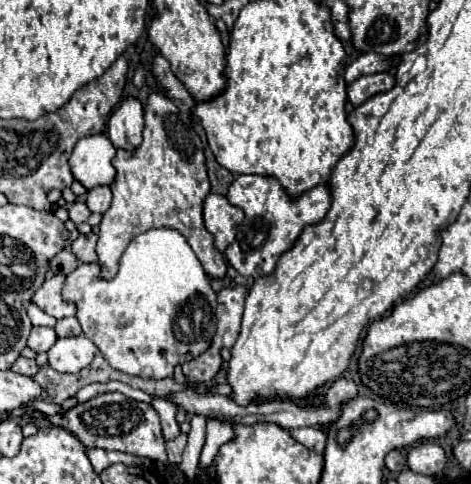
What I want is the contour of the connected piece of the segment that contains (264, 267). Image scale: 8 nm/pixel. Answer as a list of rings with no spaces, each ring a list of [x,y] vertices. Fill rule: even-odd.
[[[255,174],[237,176],[229,186],[227,200],[245,212],[245,220],[239,226],[235,242],[227,246],[225,256],[227,262],[247,280],[257,280],[261,276],[275,272],[279,256],[287,252],[291,244],[295,244],[299,232],[303,232],[307,224],[319,224],[319,220],[323,220],[327,208],[331,206],[327,186],[317,186],[299,196],[295,202],[291,202],[275,178],[265,178]]]

